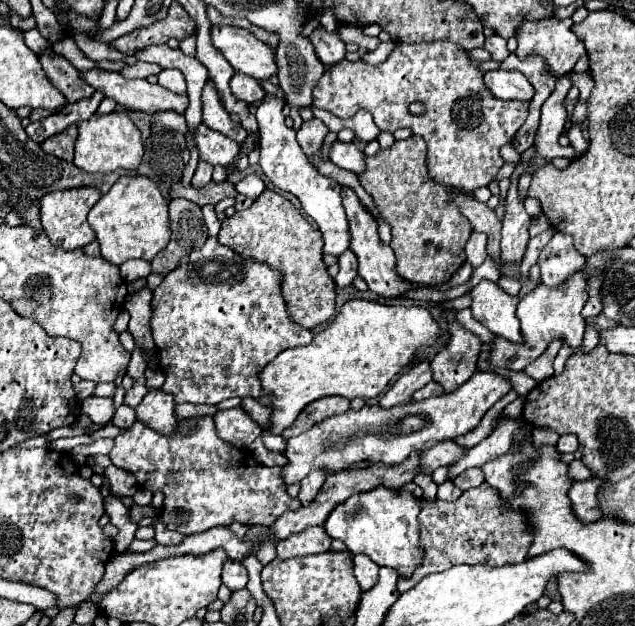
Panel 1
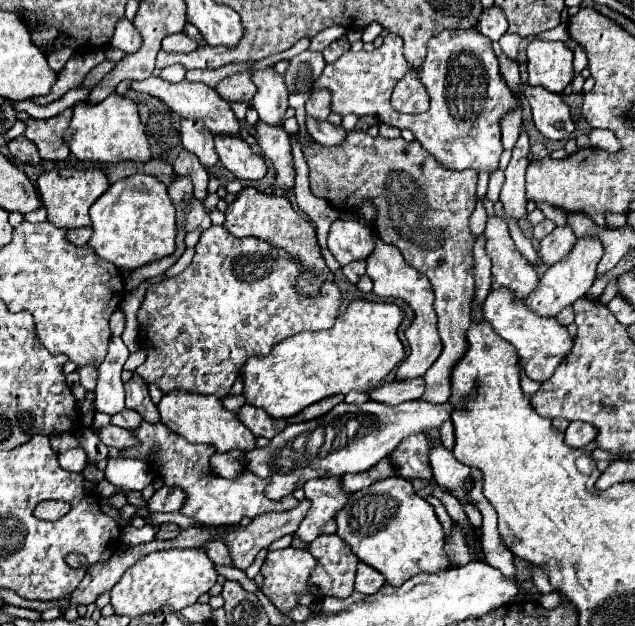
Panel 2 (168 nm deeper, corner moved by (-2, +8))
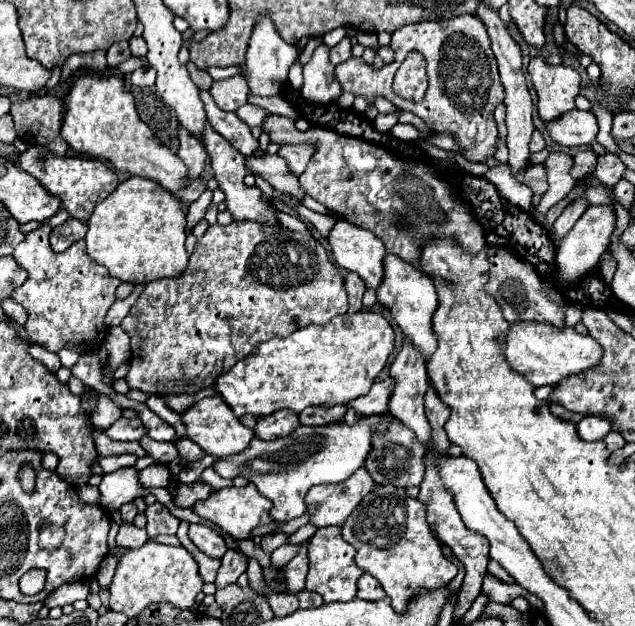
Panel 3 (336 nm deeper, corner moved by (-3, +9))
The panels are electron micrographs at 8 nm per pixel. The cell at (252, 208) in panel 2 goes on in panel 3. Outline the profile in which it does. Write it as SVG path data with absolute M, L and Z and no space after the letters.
M210 125L204 131L204 147L206 147L206 153L210 155L216 181L218 181L220 189L226 193L226 209L232 213L234 221L256 221L262 225L278 225L278 217L276 217L278 209L270 201L262 199L262 191L256 185L248 187L242 181L244 169L240 173L240 163L244 163L244 155L240 155L228 141L224 141L222 135L218 135Z

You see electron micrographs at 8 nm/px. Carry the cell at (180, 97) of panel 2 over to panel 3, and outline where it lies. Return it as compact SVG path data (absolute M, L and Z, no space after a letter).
M200 91L200 99L204 101L208 123L226 139L234 149L238 149L242 155L252 155L258 147L258 141L252 137L250 127L238 119L232 111L222 111L216 107L216 103L210 99L208 91Z

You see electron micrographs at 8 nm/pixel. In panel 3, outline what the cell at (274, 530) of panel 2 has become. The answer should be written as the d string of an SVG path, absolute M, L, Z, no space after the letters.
M228 549L221 559L221 566L216 576L216 587L222 589L230 583L236 583L236 579L246 571L246 567L248 567L248 557L242 551Z

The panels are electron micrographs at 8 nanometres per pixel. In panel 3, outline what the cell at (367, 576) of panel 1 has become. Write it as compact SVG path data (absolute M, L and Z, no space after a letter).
M364 573L360 579L358 579L358 597L360 599L366 599L366 601L376 601L376 599L382 599L386 597L384 589L380 587L378 579Z

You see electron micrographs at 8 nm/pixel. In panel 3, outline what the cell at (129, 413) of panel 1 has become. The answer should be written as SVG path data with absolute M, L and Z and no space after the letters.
M120 417L114 425L110 425L106 433L114 441L138 441L146 435L146 427L142 425L140 417L134 417L134 419Z

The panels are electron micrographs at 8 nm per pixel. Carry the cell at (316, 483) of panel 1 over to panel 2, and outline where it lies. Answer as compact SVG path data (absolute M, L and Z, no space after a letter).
M315 478L309 480L305 486L305 498L311 502L311 508L305 520L299 525L295 536L303 542L313 542L321 534L335 534L337 524L335 516L341 508L345 508L349 494L341 488L339 478Z

